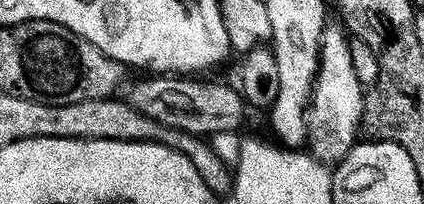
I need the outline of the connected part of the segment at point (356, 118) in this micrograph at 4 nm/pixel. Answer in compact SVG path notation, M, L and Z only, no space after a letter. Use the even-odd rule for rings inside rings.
M328 25L323 31L323 45L319 47L319 72L315 75L315 85L311 91L311 100L307 107L306 149L311 157L324 164L338 164L350 150L357 145L363 121L363 100L365 87L359 82L350 58L351 42L343 35L339 26Z

